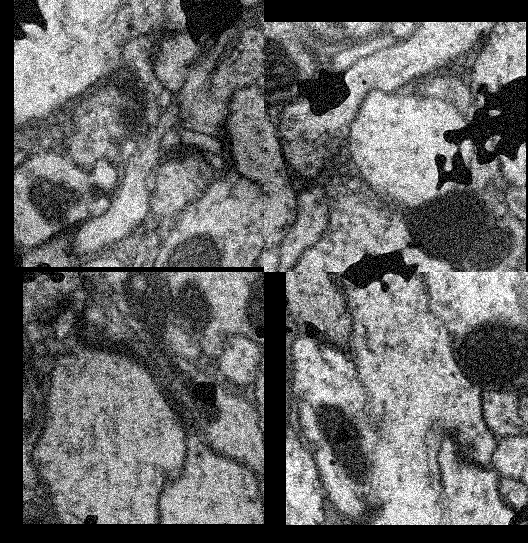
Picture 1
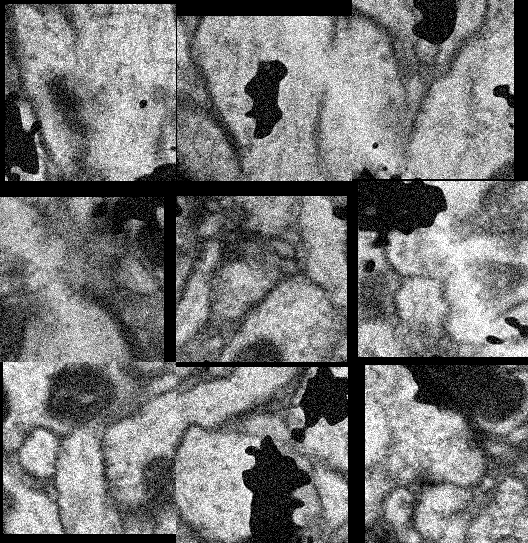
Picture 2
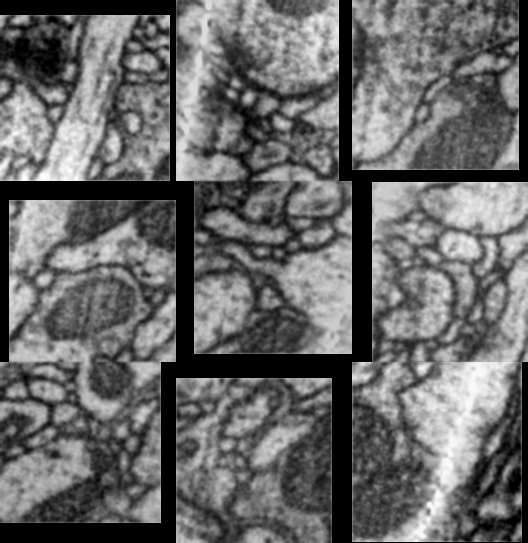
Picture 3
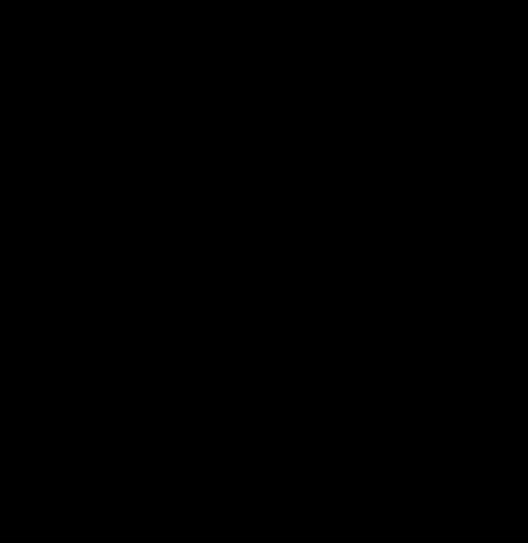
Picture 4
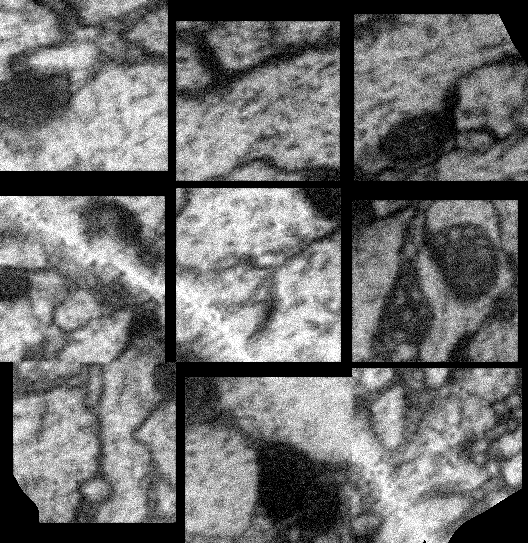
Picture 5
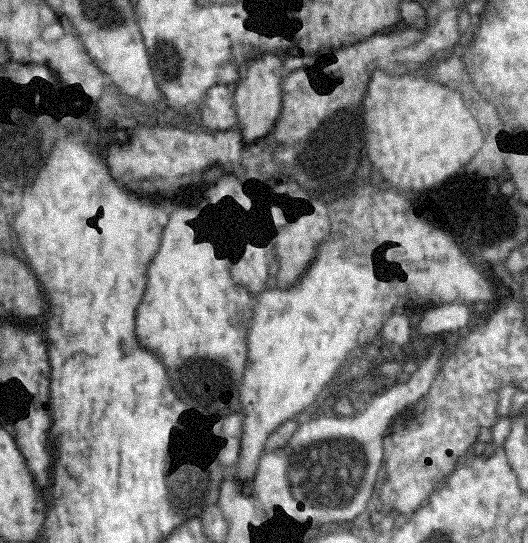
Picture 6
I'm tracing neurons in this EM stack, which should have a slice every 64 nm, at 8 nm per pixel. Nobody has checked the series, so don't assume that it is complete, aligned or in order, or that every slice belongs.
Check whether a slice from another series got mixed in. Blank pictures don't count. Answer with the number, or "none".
3

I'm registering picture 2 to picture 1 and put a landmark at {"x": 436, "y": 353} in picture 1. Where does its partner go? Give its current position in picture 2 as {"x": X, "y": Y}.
{"x": 159, "y": 21}

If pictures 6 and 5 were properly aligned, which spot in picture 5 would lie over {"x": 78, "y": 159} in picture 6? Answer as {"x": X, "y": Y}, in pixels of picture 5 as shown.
{"x": 79, "y": 150}

